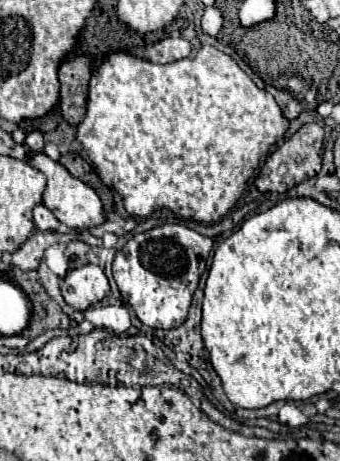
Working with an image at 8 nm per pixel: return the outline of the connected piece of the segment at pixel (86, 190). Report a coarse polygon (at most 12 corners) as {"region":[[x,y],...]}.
{"region":[[44,153],[44,205],[74,231],[106,221],[98,193]]}

